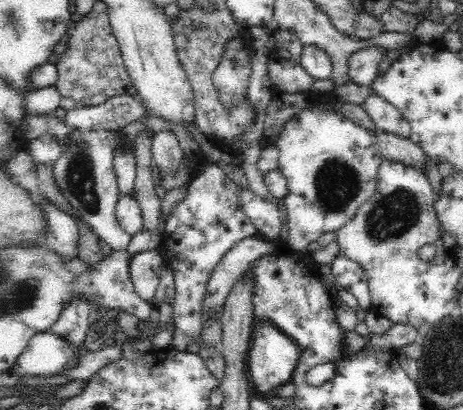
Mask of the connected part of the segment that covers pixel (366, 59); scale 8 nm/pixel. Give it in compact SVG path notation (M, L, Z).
M371 45L353 52L348 61L349 81L359 85L372 84L378 73L379 63L388 53L389 49L381 45Z

